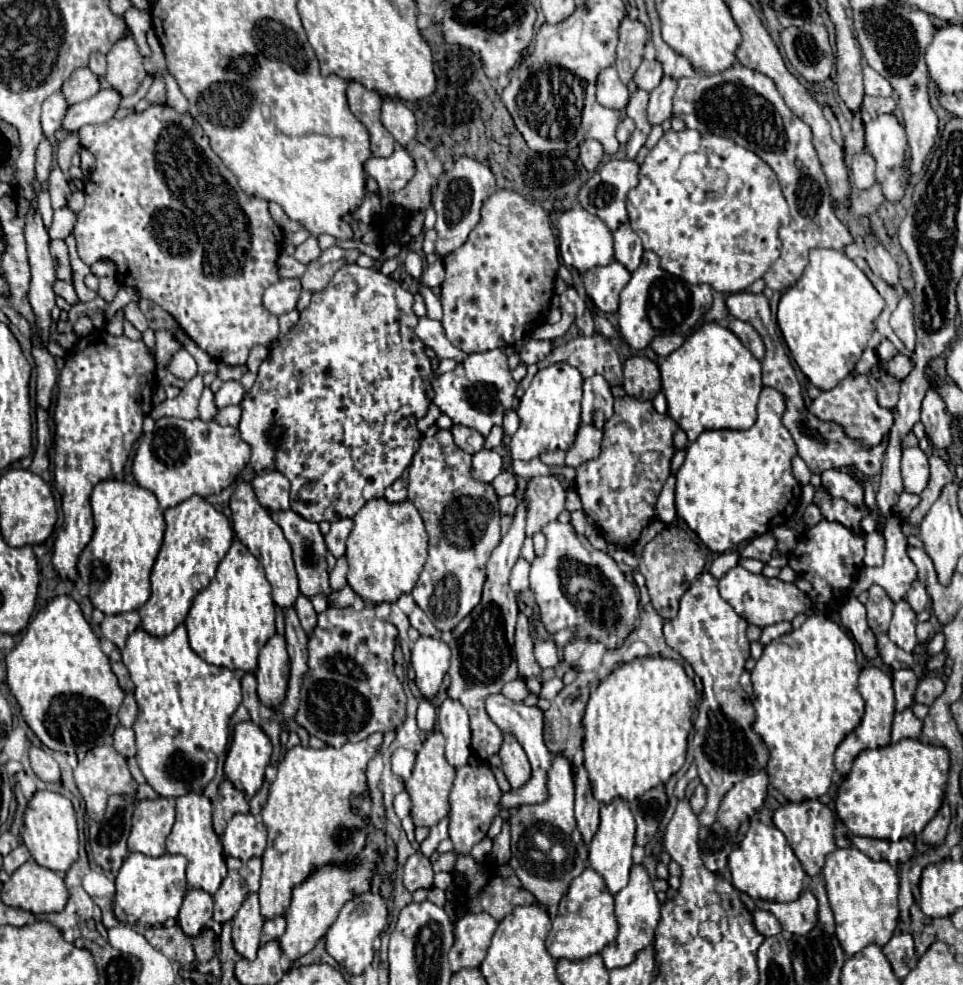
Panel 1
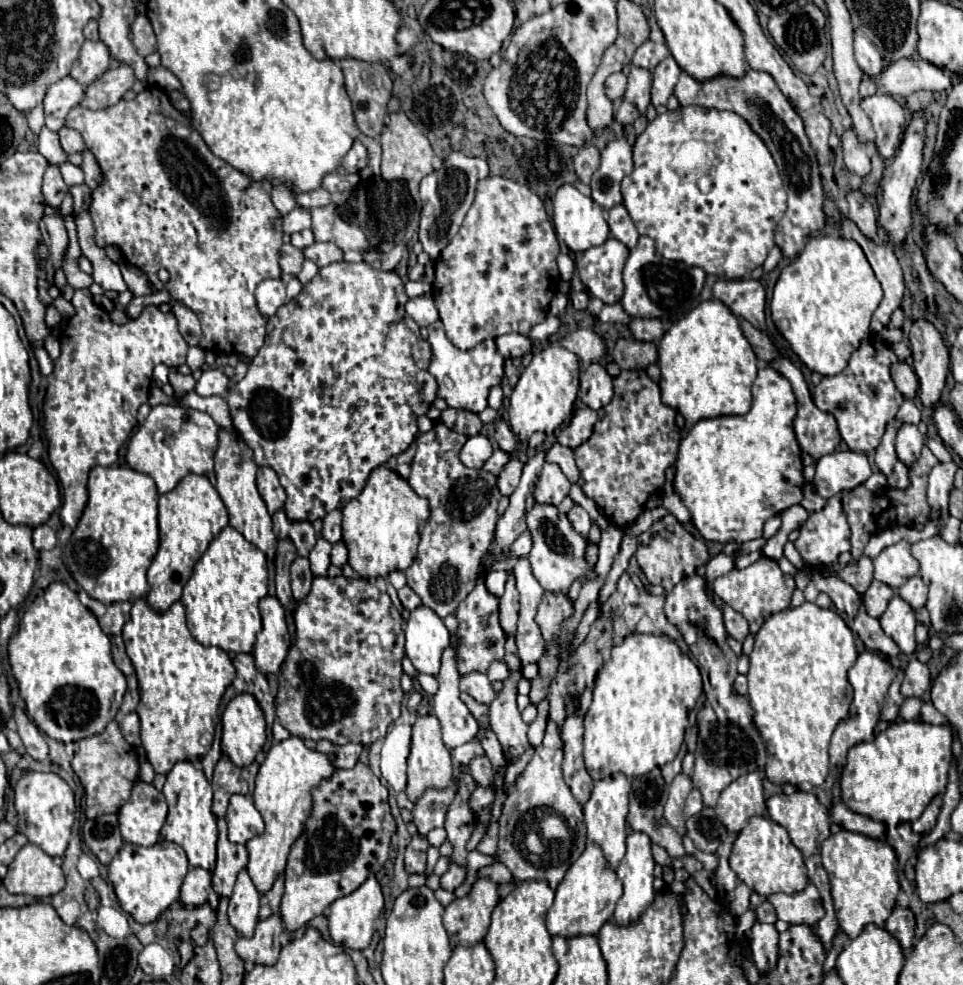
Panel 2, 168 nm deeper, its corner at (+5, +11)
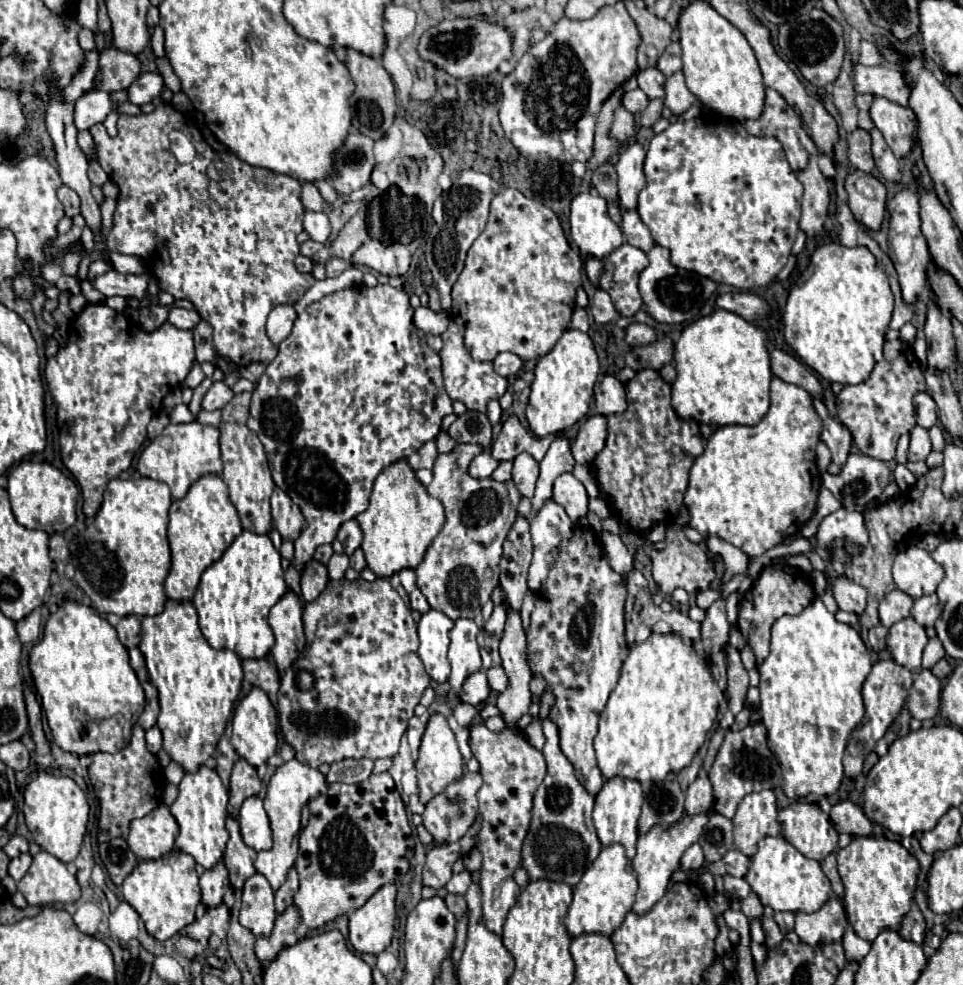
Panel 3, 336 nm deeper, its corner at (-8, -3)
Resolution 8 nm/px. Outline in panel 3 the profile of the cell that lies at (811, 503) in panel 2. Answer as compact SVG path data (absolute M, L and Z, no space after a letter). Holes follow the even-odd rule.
M839 509L827 515L817 533L819 547L841 547L843 543L861 543L867 545L867 529L863 523L863 515L859 511L845 511Z

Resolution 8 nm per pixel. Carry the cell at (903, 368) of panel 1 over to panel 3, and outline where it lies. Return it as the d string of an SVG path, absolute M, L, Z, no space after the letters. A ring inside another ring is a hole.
M925 391L917 393L915 395L915 411L917 411L917 425L925 427L925 429L931 429L935 423L937 423L937 405L933 401L933 397Z

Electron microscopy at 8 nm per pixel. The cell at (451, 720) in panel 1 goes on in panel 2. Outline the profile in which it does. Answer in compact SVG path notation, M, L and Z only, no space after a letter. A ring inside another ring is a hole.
M448 615L444 619L448 631L450 631L450 645L444 649L442 653L442 665L440 665L440 673L436 675L438 683L440 683L440 689L438 693L434 695L434 713L442 725L442 739L446 743L448 749L454 749L458 745L464 745L468 741L472 741L478 733L478 723L476 719L472 717L472 713L468 711L468 707L460 701L460 691L458 691L458 683L460 683L460 673L458 673L458 665L456 665L456 649L460 645L460 637L456 635L456 629L458 629L458 621L454 615Z

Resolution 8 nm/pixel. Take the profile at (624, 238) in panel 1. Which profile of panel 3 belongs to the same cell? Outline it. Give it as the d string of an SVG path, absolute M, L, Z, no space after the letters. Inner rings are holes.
M635 209L623 213L621 229L623 229L623 235L625 235L627 243L641 249L641 251L645 251L645 253L649 253L651 247L655 245L653 239L651 239L649 229L645 227L645 223L641 221L641 217L639 217L639 213Z

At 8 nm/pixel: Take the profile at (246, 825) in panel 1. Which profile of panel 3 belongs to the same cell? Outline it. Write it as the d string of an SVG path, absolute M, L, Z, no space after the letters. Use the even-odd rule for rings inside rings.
M249 797L241 805L239 825L241 825L241 837L247 847L255 851L263 851L271 847L269 819L265 813L263 801L259 797Z

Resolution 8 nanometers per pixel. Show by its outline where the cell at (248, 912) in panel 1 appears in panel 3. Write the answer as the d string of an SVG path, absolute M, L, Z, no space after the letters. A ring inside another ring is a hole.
M255 873L243 885L243 905L239 921L245 929L249 929L255 937L271 935L275 923L275 905L273 905L273 891L269 881Z

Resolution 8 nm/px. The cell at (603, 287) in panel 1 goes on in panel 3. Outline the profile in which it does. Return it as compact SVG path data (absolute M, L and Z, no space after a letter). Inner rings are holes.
M623 243L617 251L603 259L599 287L611 295L615 309L623 317L631 319L643 305L637 283L639 273L647 267L647 263L647 255L629 243Z

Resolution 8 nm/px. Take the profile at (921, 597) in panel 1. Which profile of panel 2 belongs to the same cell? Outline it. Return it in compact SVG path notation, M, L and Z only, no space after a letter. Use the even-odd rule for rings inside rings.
M916 575L916 577L910 577L910 579L898 589L898 595L900 595L912 609L920 609L920 607L926 605L928 589L926 589L926 585L922 583L922 579Z

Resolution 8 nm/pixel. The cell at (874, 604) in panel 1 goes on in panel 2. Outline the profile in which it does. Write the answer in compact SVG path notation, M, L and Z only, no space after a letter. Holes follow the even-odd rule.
M872 581L872 585L868 587L866 595L864 595L864 607L866 607L866 613L870 617L880 617L886 607L888 607L888 601L894 597L894 589L882 581Z

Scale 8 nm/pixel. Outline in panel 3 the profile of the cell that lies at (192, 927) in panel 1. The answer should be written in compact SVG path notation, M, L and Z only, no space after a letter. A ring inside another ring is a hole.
M223 863L215 865L213 869L205 871L201 875L201 903L207 907L207 909L213 909L217 905L221 905L223 901L223 895L229 887L229 879L227 879L227 869Z

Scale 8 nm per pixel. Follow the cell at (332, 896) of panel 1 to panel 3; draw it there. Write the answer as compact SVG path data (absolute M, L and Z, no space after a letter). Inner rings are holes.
M373 773L369 779L355 785L329 783L327 793L313 799L309 803L309 809L311 817L307 827L301 831L299 857L295 861L295 869L299 873L295 907L299 909L301 923L305 923L307 929L319 929L335 921L339 915L349 915L363 907L367 899L383 885L399 881L409 869L407 859L413 857L415 841L405 815L405 805L389 773Z

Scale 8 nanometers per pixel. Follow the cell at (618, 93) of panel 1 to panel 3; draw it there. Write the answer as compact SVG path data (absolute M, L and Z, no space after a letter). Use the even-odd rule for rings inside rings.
M639 87L633 89L633 91L627 91L627 93L623 95L623 107L625 107L629 113L633 113L633 115L641 113L641 111L647 107L647 103L649 103L649 99L647 99L647 95L645 95Z

